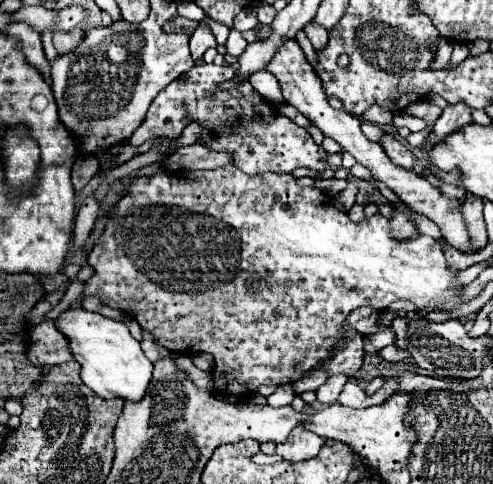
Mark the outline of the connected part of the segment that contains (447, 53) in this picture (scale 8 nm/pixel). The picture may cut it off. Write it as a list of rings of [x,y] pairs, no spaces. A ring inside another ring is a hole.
[[[441,37],[441,39],[442,40],[439,42],[438,51],[435,56],[437,58],[435,58],[435,61],[431,64],[431,68],[433,69],[445,67],[450,61],[453,51],[454,44],[451,41],[444,39],[444,37]]]

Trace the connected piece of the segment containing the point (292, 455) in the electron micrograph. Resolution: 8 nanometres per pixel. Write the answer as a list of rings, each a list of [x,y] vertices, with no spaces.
[[[296,427],[294,435],[290,435],[288,441],[276,445],[276,453],[286,461],[304,461],[304,459],[316,457],[322,445],[324,445],[324,439],[320,439],[316,433]]]

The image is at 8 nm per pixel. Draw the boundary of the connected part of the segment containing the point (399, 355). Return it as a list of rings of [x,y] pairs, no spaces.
[[[388,345],[388,347],[384,347],[378,355],[380,355],[382,359],[390,361],[390,363],[400,363],[400,361],[408,359],[408,351],[404,351],[404,349],[396,347],[396,345]]]

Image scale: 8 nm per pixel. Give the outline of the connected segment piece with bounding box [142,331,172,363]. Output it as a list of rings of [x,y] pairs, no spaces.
[[[144,331],[144,339],[142,339],[142,351],[146,353],[146,357],[152,363],[156,363],[158,359],[164,359],[164,357],[170,357],[172,355],[172,351],[168,351],[168,349],[160,347],[158,343],[154,343],[154,339],[146,331]]]

